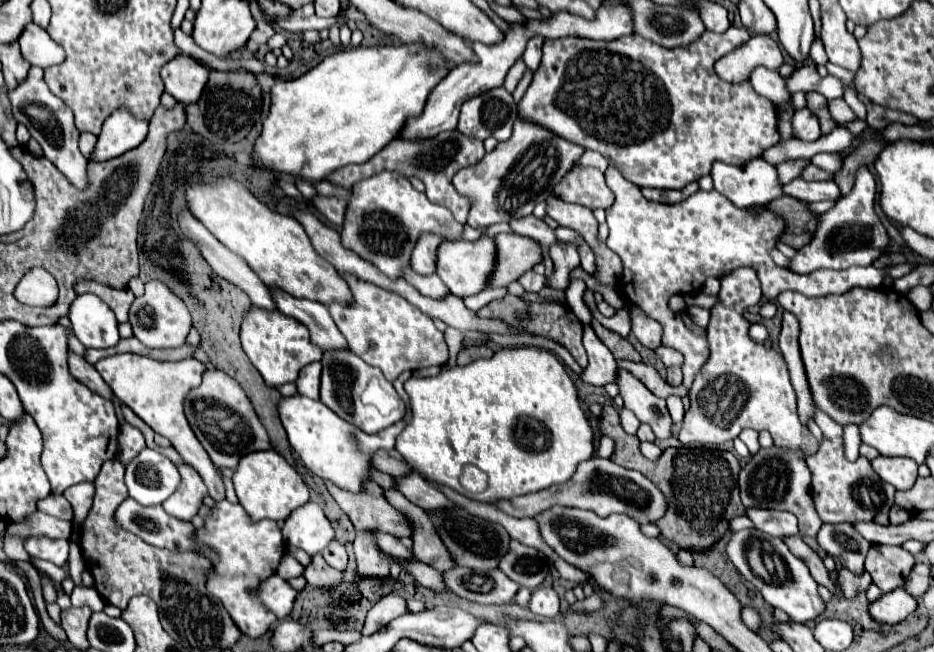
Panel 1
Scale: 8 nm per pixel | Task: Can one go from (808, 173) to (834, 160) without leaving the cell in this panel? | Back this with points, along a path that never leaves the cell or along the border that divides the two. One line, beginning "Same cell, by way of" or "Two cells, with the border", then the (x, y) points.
Two cells, with the border (809, 164), (813, 164), (814, 166), (819, 166), (820, 168), (826, 169), (827, 171), (831, 171), (831, 173), (835, 175)

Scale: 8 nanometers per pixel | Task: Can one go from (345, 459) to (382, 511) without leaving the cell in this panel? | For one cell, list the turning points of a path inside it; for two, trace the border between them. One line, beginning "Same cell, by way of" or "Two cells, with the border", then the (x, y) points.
Two cells, with the border (325, 481), (330, 481), (341, 489), (355, 492), (360, 491), (362, 484), (369, 480)

